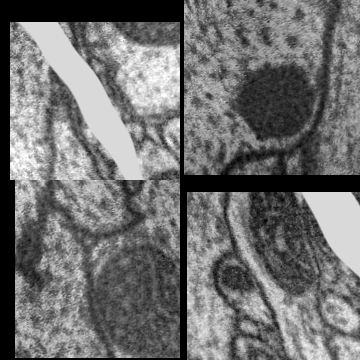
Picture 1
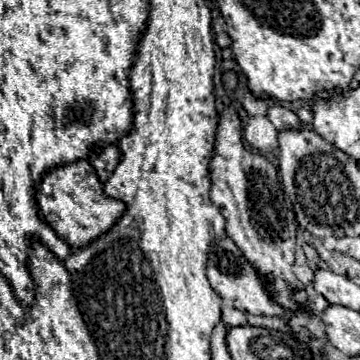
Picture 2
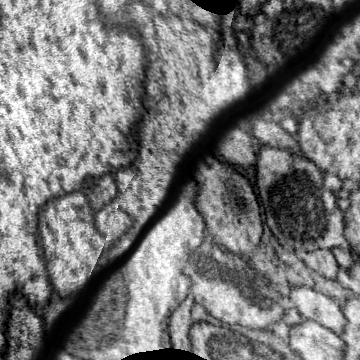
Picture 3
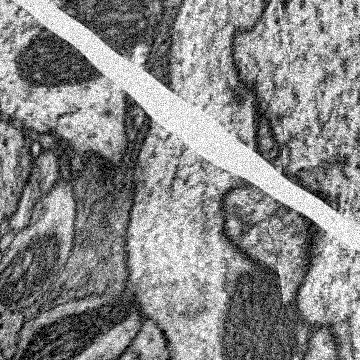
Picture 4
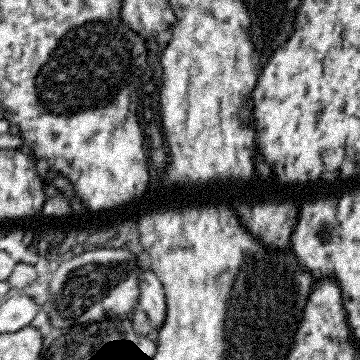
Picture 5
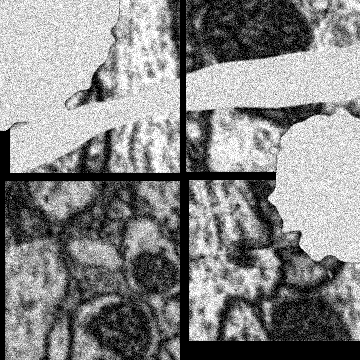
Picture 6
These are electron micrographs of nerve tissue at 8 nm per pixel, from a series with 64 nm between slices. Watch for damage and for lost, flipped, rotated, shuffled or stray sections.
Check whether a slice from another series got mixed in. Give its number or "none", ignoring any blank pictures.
none

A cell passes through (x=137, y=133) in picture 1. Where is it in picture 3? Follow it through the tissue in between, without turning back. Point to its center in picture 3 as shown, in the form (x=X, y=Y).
(x=270, y=134)

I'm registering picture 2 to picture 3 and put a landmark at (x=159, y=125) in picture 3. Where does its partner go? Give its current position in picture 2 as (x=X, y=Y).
(x=158, y=59)

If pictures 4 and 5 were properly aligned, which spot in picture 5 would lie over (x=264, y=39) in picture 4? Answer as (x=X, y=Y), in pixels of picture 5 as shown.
(x=262, y=91)

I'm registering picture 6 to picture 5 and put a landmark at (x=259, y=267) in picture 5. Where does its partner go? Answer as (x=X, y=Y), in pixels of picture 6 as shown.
(x=313, y=299)

